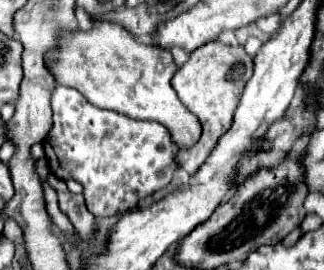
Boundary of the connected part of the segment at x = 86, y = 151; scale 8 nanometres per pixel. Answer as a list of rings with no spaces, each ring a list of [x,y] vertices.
[[[56,86],[52,92],[52,112],[54,124],[43,141],[50,168],[58,178],[72,178],[84,186],[86,206],[94,216],[132,212],[142,198],[170,184],[176,170],[172,138],[160,122],[132,120],[124,114],[96,108],[80,92],[66,86]]]

